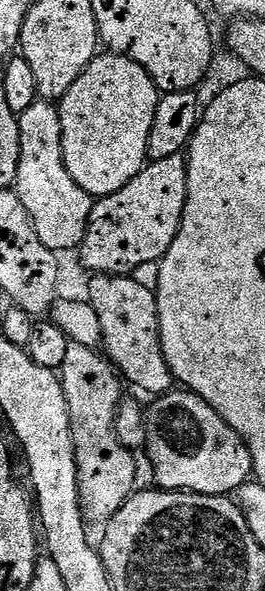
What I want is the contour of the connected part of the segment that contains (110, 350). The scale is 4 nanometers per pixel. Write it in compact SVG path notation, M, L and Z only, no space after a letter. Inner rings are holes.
M102 273L91 278L88 303L92 305L101 324L103 352L121 378L151 395L172 392L174 378L162 351L155 292L136 283L131 275L112 277Z

